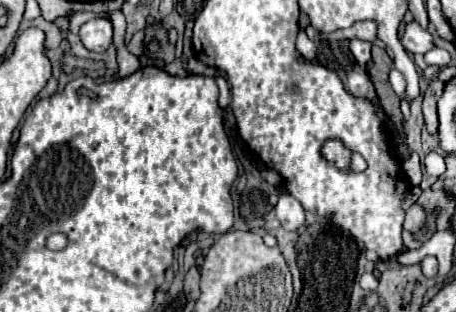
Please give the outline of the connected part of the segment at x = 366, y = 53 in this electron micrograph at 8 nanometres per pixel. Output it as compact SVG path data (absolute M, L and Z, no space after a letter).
M353 39L349 43L349 51L353 53L355 61L359 65L365 65L371 59L371 43L369 41L361 41L361 39Z

